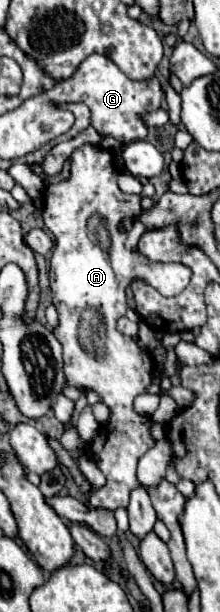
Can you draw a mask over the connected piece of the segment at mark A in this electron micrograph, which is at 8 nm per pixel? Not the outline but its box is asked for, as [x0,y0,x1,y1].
[43,145,191,509]

